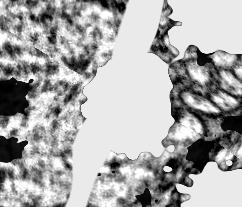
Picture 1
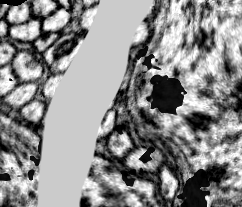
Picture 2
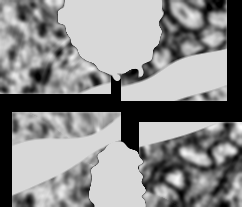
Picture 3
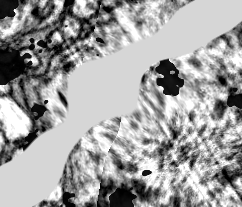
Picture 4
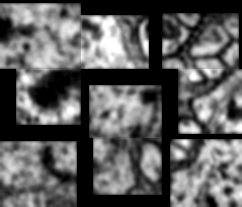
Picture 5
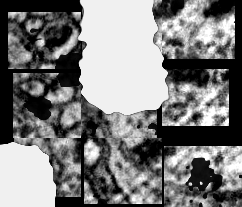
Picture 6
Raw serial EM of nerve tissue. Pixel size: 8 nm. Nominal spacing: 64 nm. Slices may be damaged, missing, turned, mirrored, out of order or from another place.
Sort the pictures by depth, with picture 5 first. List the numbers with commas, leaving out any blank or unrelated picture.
5, 2, 6, 1, 3, 4

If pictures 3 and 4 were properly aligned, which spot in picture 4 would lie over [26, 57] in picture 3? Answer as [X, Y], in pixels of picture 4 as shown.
[173, 157]

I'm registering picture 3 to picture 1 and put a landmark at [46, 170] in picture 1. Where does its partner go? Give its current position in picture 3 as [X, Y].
[63, 206]

